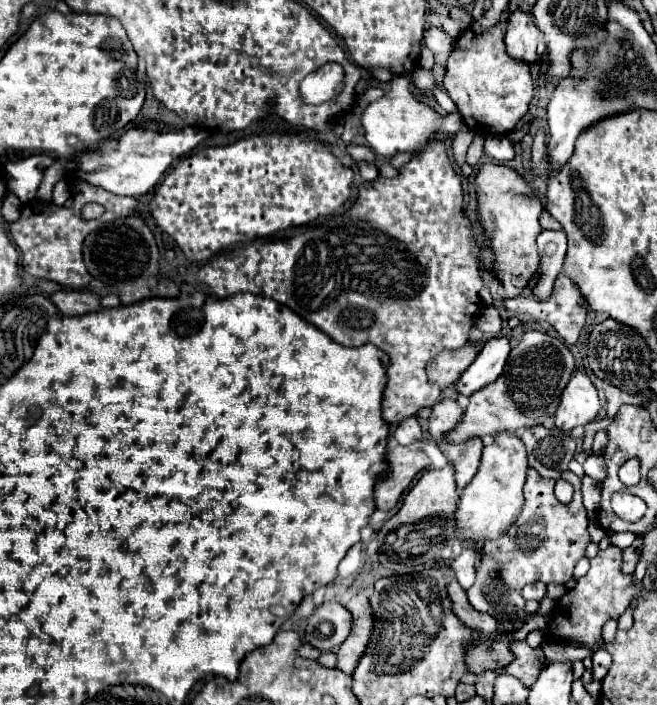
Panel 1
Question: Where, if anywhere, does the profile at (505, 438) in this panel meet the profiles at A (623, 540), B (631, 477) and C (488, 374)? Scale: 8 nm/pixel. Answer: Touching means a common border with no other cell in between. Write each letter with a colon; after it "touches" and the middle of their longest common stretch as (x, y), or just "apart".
A: apart
B: apart
C: apart

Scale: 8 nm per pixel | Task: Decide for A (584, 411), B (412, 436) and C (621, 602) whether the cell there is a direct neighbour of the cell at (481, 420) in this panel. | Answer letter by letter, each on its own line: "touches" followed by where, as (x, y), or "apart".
A: touches (561, 393)
B: apart
C: apart

